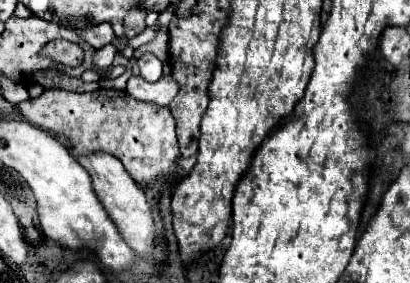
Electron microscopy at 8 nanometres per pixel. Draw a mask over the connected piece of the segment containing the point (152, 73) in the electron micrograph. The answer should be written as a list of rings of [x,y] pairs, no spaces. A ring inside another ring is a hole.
[[[145,53],[137,61],[137,65],[139,65],[141,77],[147,79],[147,81],[151,81],[151,83],[157,81],[157,79],[161,79],[161,75],[163,75],[163,63],[155,55],[151,55],[151,53]]]

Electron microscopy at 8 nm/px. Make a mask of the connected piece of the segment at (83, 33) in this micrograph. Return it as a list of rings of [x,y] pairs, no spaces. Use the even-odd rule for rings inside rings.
[[[99,23],[95,27],[87,27],[87,29],[77,29],[77,35],[87,41],[93,49],[101,49],[105,45],[109,45],[115,37],[113,29],[109,23]]]

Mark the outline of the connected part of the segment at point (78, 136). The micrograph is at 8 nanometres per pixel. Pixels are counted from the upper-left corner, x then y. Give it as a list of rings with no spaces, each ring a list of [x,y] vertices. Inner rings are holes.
[[[51,87],[39,97],[19,103],[19,111],[33,125],[61,135],[73,157],[95,151],[115,155],[139,185],[149,185],[173,173],[177,167],[175,159],[179,157],[179,145],[175,137],[175,119],[169,107],[139,101],[127,91],[97,89],[91,93],[73,93]]]

